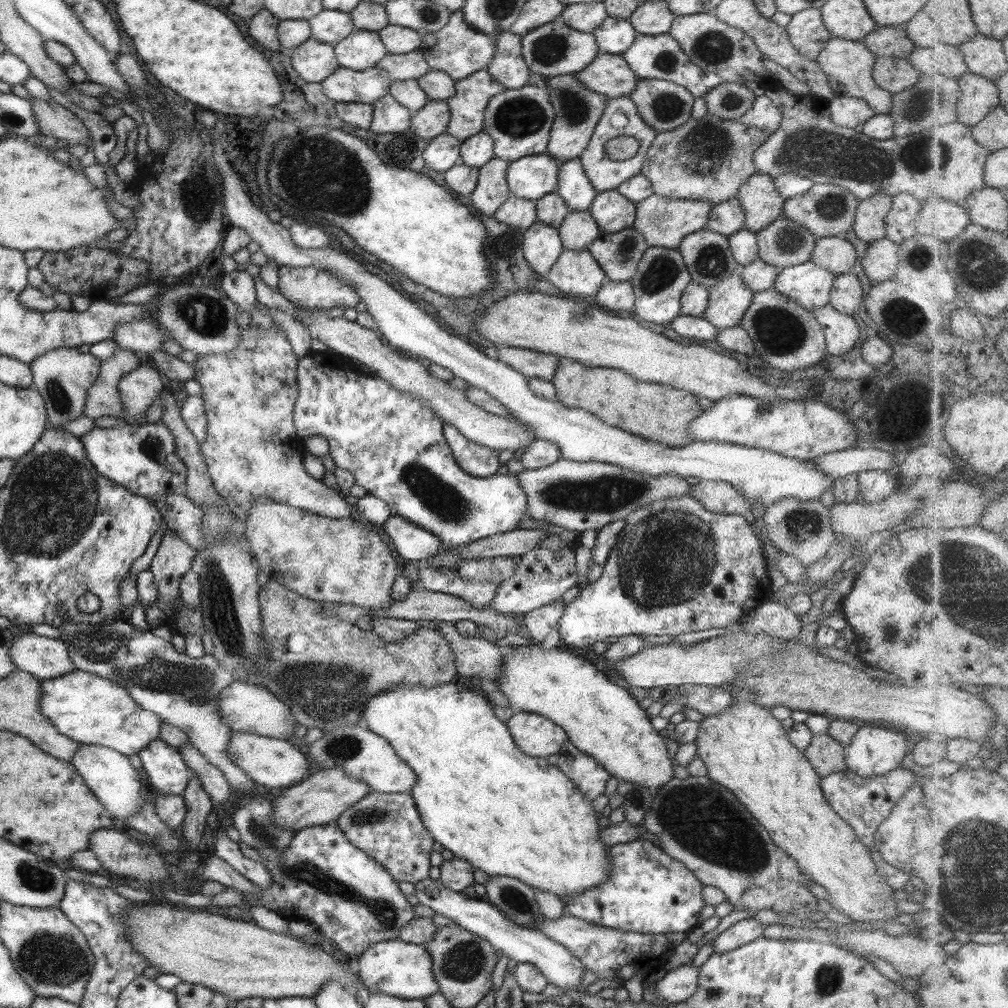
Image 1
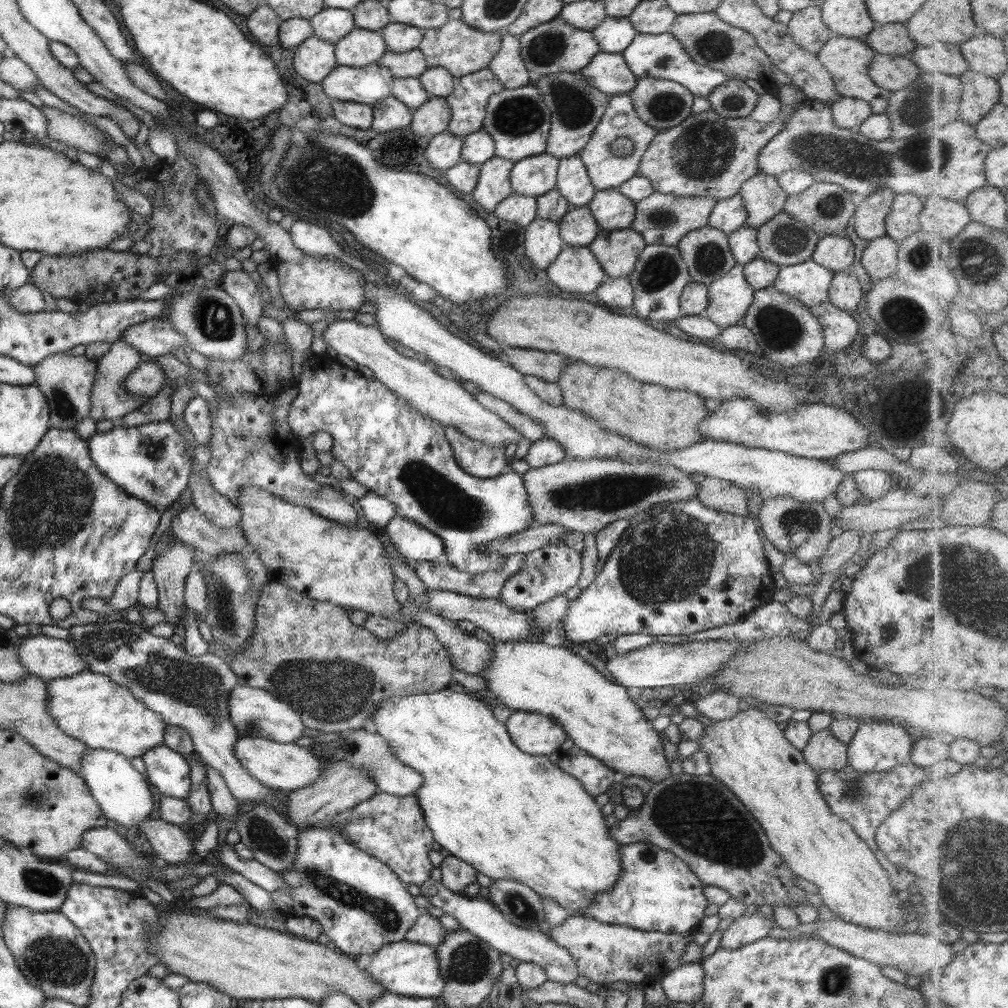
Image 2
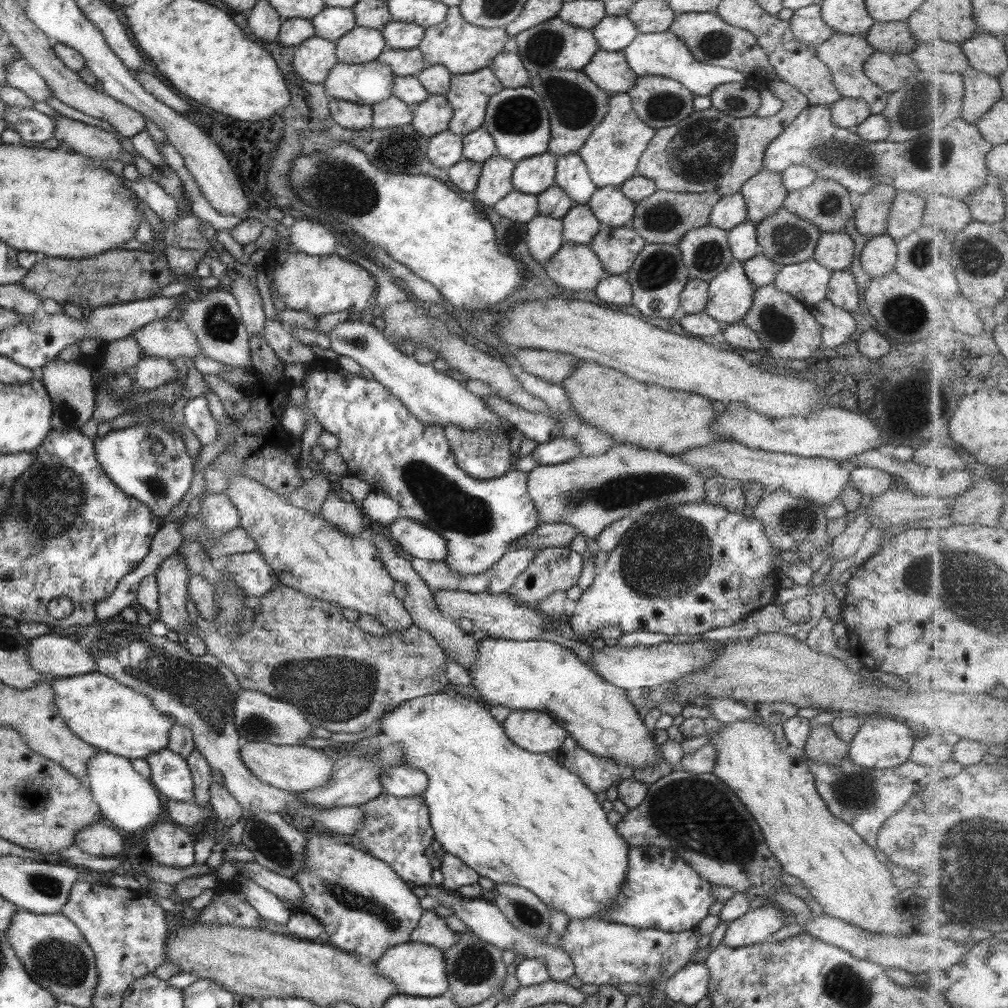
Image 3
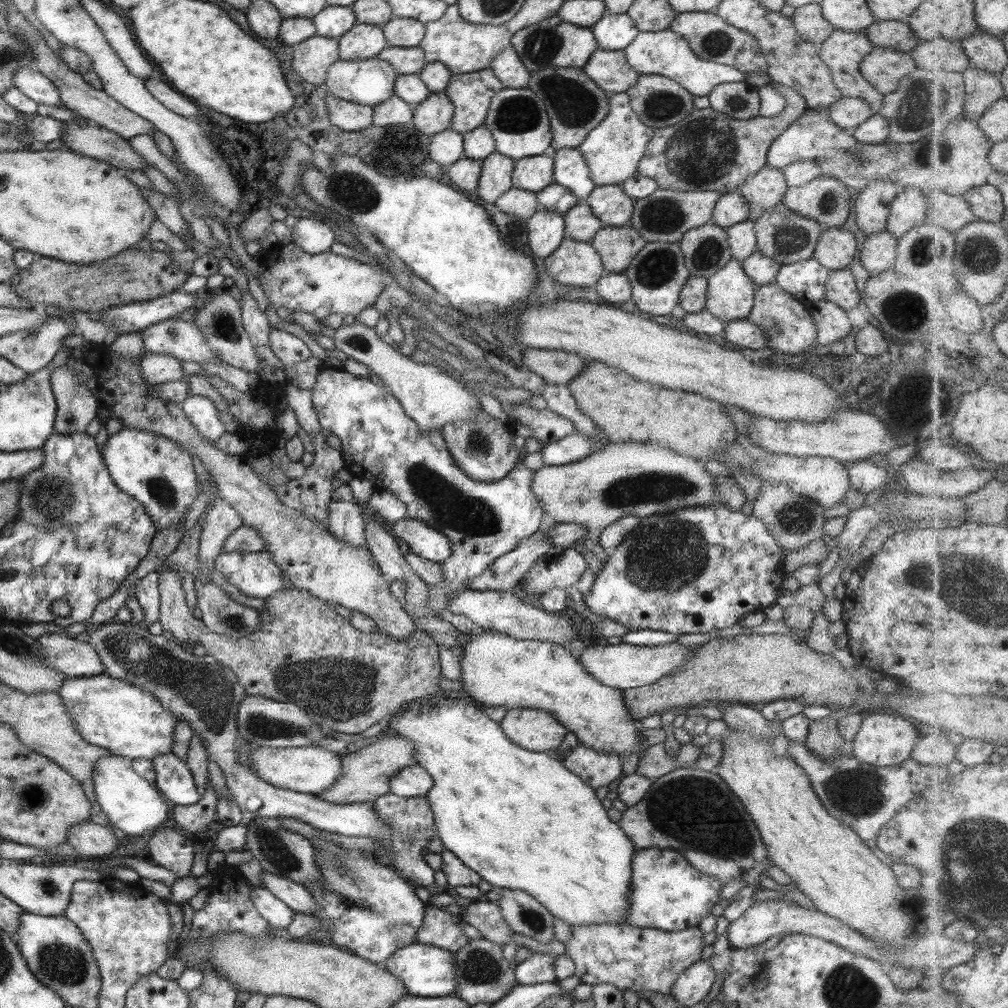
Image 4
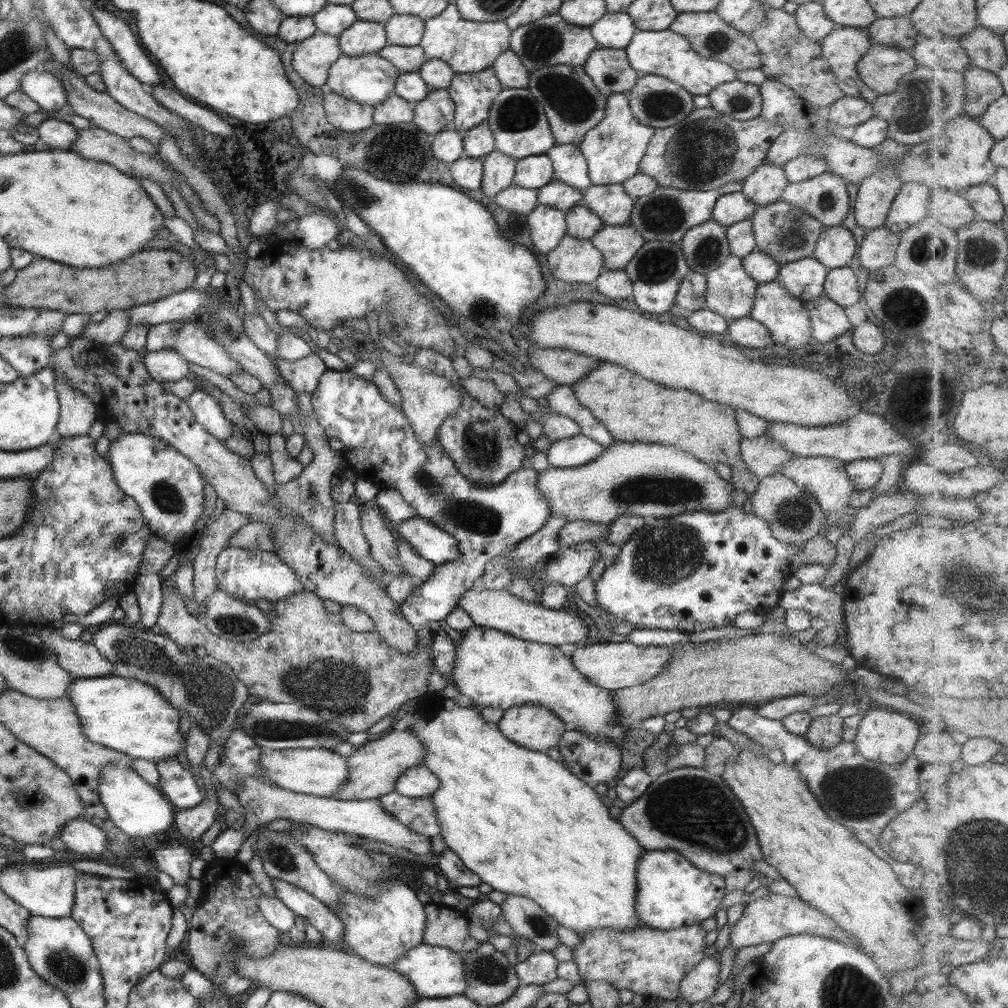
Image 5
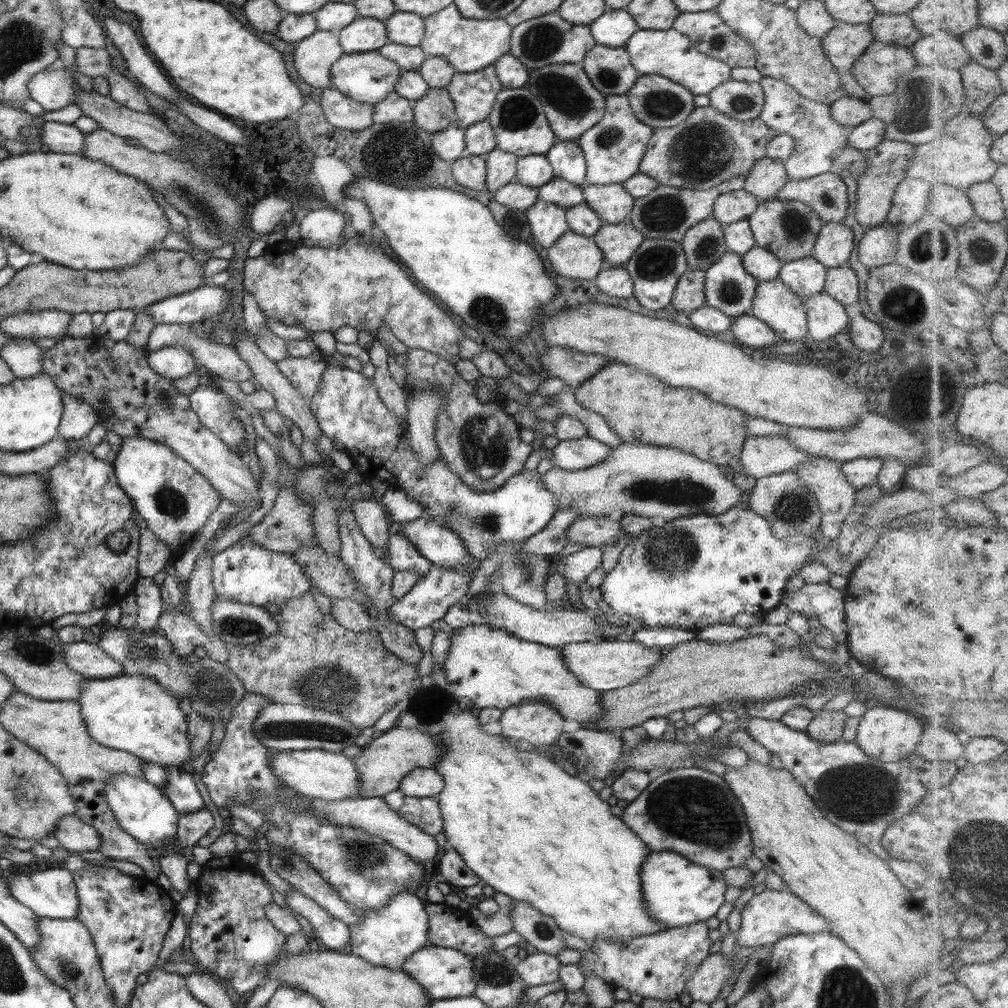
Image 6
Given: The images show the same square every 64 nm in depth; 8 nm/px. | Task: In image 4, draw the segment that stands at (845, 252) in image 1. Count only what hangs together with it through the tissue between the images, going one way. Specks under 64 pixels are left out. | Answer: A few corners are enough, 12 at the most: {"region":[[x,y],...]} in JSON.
{"region":[[824,228],[812,257],[829,271],[843,270],[855,239]]}

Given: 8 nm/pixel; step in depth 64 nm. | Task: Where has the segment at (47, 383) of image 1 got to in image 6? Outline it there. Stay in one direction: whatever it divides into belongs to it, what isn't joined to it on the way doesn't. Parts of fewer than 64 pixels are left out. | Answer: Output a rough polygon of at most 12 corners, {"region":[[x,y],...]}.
{"region":[[65,392],[57,433],[84,440],[96,424],[93,408]]}

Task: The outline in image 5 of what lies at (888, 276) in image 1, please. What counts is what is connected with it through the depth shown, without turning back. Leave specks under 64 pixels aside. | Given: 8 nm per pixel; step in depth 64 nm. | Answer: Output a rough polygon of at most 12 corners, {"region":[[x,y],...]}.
{"region":[[866,232],[857,250],[867,271],[892,265],[898,236]]}

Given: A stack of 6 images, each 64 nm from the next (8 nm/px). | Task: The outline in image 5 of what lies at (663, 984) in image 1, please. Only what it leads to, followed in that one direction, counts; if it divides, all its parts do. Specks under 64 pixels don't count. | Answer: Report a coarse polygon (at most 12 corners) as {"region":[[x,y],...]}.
{"region":[[705,957],[681,978],[677,1000],[705,1000],[718,987],[719,960]]}

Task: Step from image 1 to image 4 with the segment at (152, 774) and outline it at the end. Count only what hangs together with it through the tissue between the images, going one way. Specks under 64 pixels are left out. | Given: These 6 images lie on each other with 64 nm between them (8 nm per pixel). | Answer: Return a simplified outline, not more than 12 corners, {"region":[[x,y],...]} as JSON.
{"region":[[173,753],[150,760],[154,786],[175,805],[200,800]]}

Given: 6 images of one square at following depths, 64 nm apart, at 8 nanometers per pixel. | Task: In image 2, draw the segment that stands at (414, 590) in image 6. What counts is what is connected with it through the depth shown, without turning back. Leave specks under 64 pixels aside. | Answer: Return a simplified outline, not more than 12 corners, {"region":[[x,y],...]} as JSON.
{"region":[[318,350],[287,424],[473,575],[534,525],[522,475],[457,466],[439,422]]}

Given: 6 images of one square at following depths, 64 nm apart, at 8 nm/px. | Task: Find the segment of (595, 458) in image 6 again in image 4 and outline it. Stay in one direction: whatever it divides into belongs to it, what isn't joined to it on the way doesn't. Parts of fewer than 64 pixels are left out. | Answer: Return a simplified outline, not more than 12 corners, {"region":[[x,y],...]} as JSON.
{"region":[[577,432],[538,451],[545,467],[569,464],[593,452]]}

